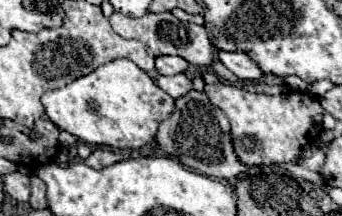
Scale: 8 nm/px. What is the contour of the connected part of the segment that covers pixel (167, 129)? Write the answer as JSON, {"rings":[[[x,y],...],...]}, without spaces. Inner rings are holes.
{"rings":[[[191,90],[185,96],[177,98],[175,112],[161,122],[155,140],[169,156],[177,158],[183,166],[191,166],[193,170],[211,178],[231,180],[251,170],[247,164],[237,160],[237,154],[233,152],[231,128],[227,116],[217,106],[213,106],[203,92]],[[181,108],[185,108],[185,116]]]}

